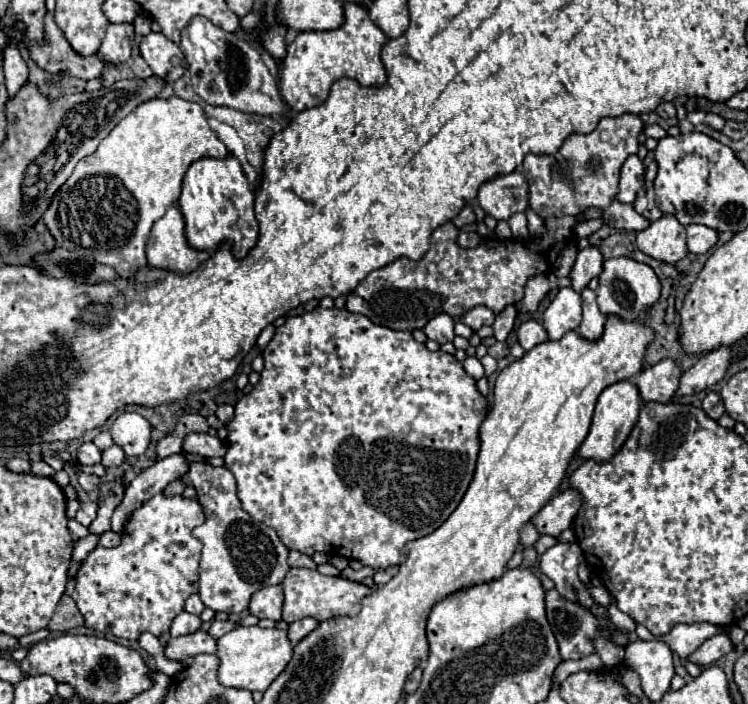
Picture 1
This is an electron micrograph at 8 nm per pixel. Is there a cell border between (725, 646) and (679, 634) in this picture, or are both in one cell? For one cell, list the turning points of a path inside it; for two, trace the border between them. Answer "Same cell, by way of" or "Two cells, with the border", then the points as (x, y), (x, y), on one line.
Two cells, with the border (688, 660), (688, 657), (706, 639), (721, 632)

